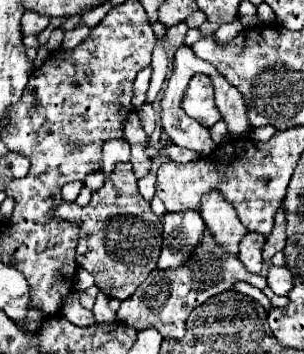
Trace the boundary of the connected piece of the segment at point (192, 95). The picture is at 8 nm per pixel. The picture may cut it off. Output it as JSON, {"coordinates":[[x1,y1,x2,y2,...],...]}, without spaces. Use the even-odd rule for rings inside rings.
{"coordinates":[[196,73,190,79,184,99,182,99,182,109,186,111,188,117,196,119,206,129,210,129,214,123,218,123,222,119,220,111,214,103,214,87,212,87,212,81,208,75]]}

